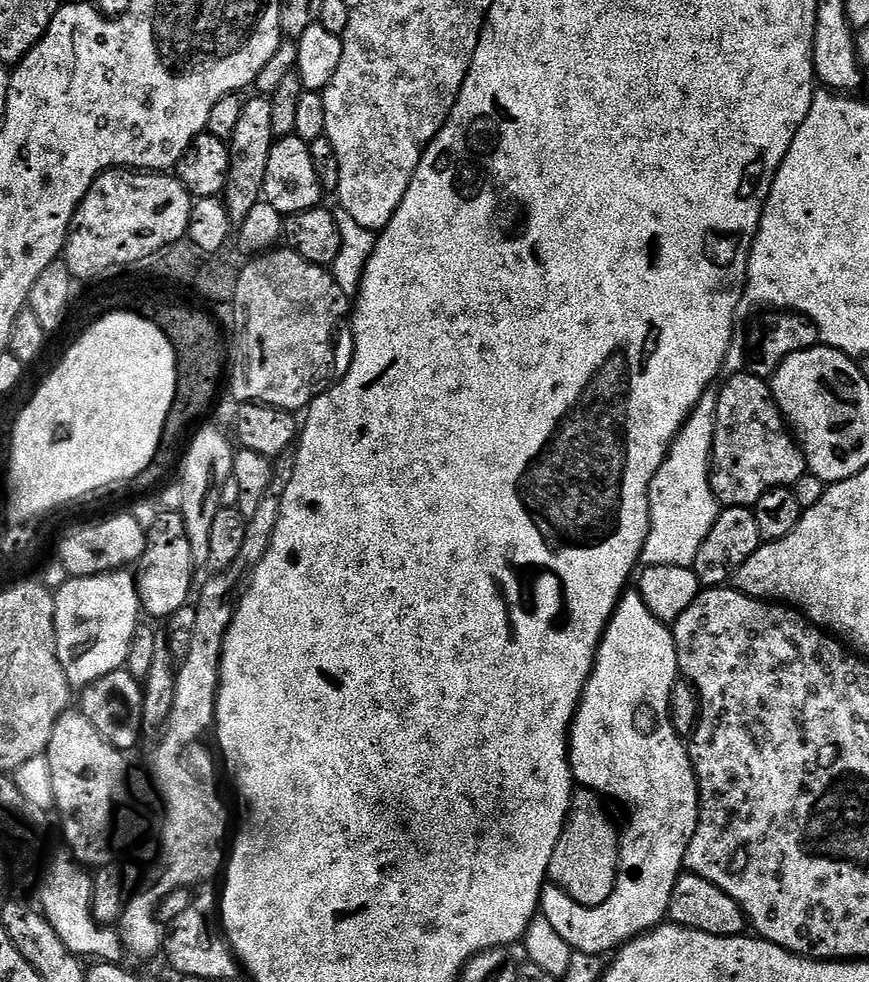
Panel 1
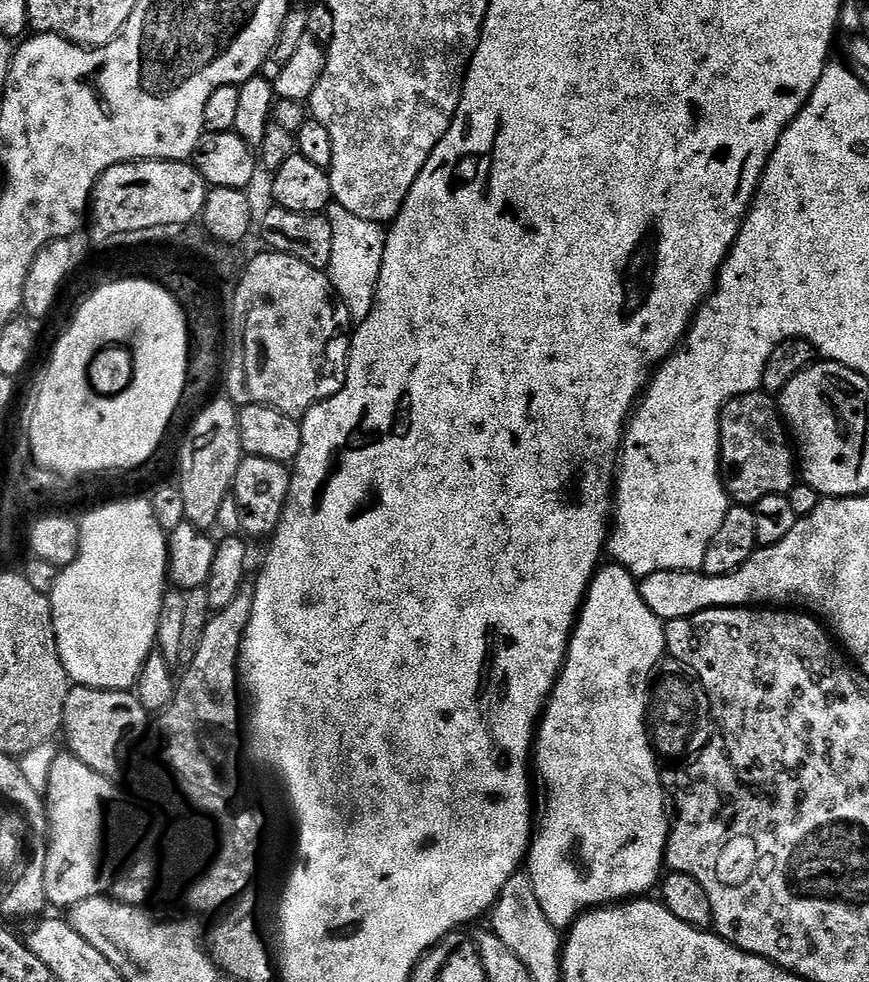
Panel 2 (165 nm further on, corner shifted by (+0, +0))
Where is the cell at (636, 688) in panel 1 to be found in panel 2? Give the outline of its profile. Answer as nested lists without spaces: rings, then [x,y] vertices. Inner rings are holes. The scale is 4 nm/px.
[[[615,562],[605,563],[603,567],[597,571],[596,575],[592,577],[591,584],[588,585],[588,594],[584,597],[584,605],[580,607],[580,615],[576,617],[576,626],[572,629],[572,637],[568,643],[568,653],[564,659],[564,669],[561,670],[559,678],[556,680],[556,685],[552,687],[552,694],[548,697],[544,705],[544,715],[538,725],[538,731],[534,737],[534,768],[540,771],[540,776],[544,779],[544,788],[548,791],[548,801],[544,804],[544,817],[539,817],[538,827],[535,829],[534,835],[532,837],[532,845],[528,847],[528,858],[526,861],[526,872],[528,868],[527,879],[530,881],[531,888],[533,890],[534,897],[538,900],[538,905],[542,906],[542,911],[546,914],[546,918],[549,919],[553,927],[557,930],[567,930],[576,923],[576,919],[579,916],[584,915],[585,912],[593,909],[599,908],[601,906],[612,906],[617,902],[627,902],[633,898],[643,897],[652,887],[659,885],[662,880],[662,873],[666,868],[666,849],[668,847],[668,838],[670,835],[670,804],[664,801],[664,792],[666,796],[666,784],[662,779],[660,780],[660,768],[656,765],[656,760],[658,761],[657,753],[654,751],[652,746],[652,741],[650,739],[650,685],[653,683],[654,675],[652,676],[652,671],[660,664],[660,659],[665,659],[666,656],[666,645],[664,642],[664,625],[665,621],[658,619],[652,611],[650,606],[646,606],[646,602],[642,598],[640,593],[640,585],[638,583],[637,577],[633,576],[627,568]]]

